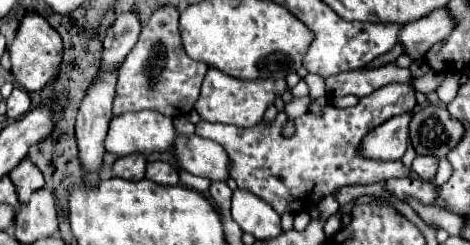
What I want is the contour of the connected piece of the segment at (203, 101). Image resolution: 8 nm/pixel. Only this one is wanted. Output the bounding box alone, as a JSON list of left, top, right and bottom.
[195,68,287,126]

